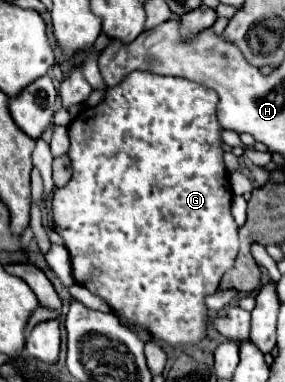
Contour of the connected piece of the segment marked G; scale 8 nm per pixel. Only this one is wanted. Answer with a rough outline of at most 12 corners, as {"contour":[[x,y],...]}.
{"contour":[[131,72],[69,126],[75,280],[205,338],[239,250],[217,92]]}

